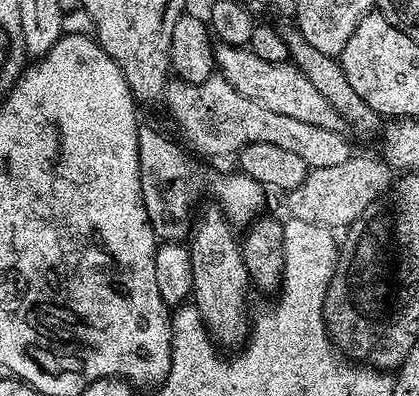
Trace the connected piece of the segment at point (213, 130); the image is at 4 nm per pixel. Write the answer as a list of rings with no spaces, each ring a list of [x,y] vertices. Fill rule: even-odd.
[[[217,73],[203,83],[167,82],[165,103],[179,133],[186,138],[185,146],[191,152],[199,151],[202,155],[234,155],[253,143],[262,147],[280,145],[280,149],[297,153],[310,169],[343,164],[352,156],[350,143],[342,131],[320,129],[320,125],[308,125],[305,121],[272,113],[272,109],[264,109],[264,105],[248,101],[244,93],[236,93],[236,89],[232,89],[232,85],[228,85],[228,81]]]

